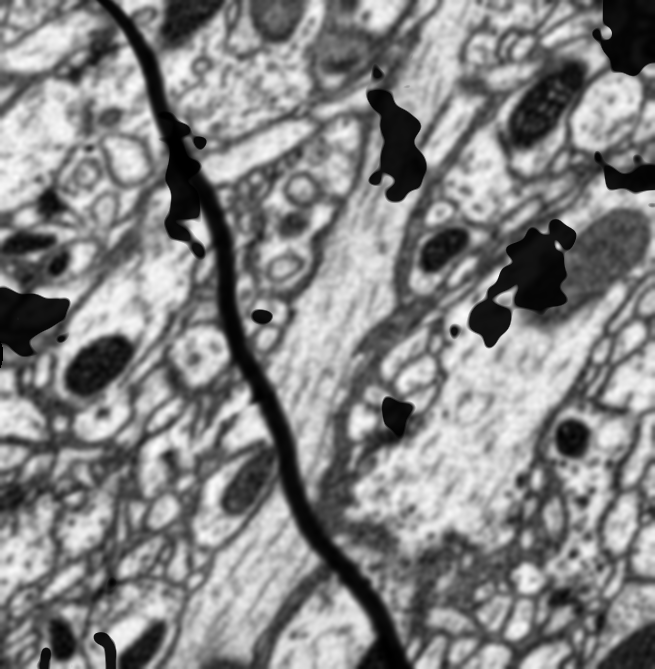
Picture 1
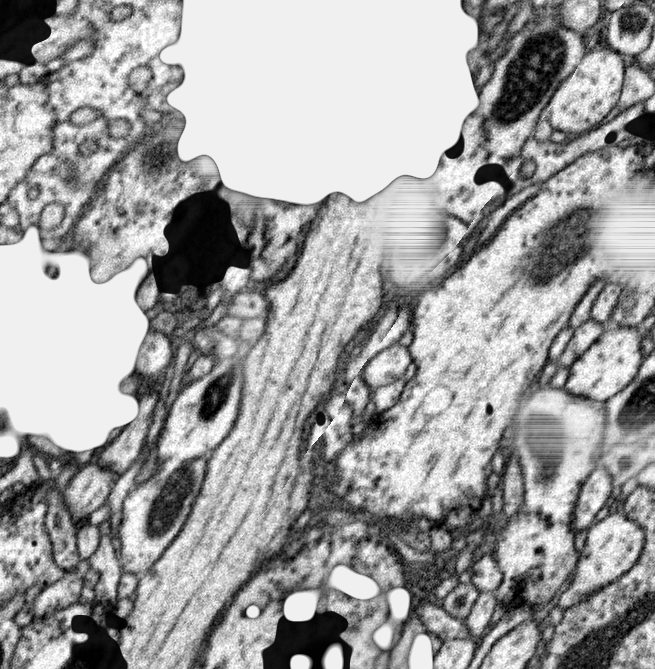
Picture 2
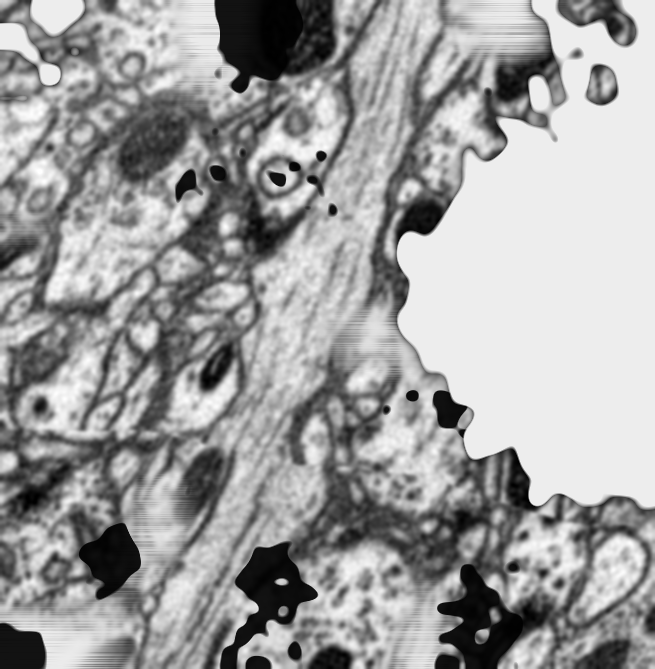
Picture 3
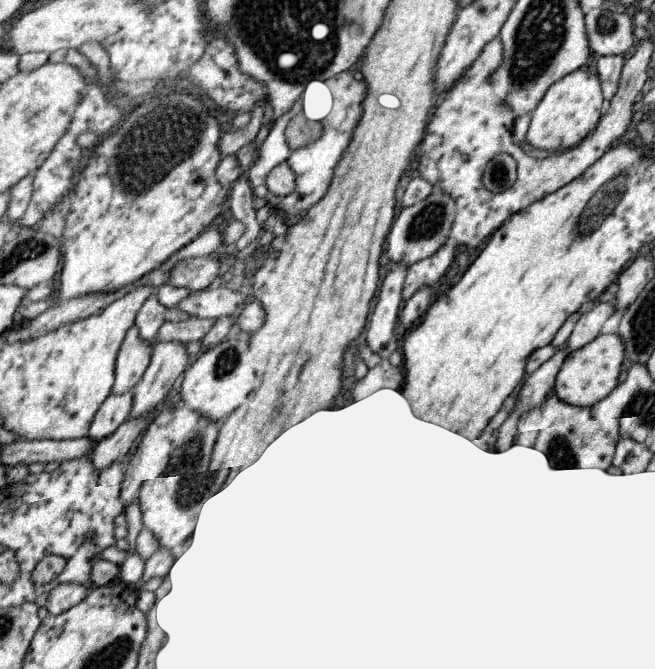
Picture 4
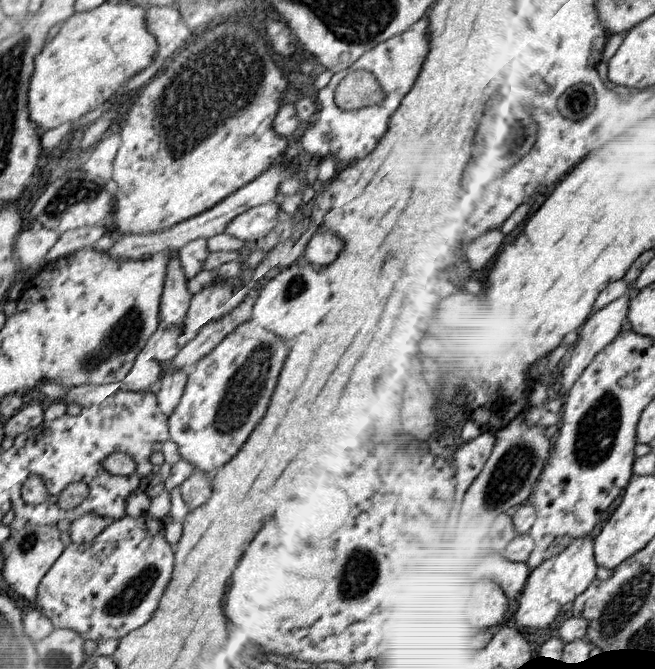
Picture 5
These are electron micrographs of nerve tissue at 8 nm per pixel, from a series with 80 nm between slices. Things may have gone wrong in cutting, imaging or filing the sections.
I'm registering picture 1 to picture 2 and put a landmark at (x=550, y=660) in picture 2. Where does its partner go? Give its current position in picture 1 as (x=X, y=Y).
(x=591, y=666)

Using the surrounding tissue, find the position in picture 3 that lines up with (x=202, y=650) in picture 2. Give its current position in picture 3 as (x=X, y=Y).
(x=211, y=661)

